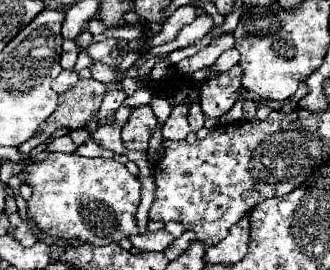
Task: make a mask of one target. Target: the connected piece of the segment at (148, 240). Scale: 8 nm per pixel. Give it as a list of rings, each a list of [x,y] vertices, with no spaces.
[[[159,229],[159,231],[145,231],[141,235],[135,235],[135,237],[129,237],[129,241],[133,243],[133,247],[139,247],[143,251],[163,251],[167,245],[171,245],[173,241],[173,235],[167,233],[165,229]]]

